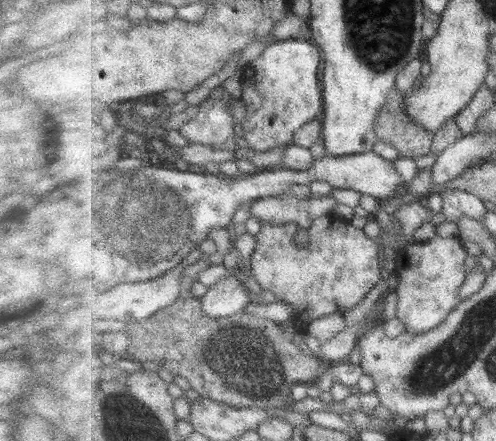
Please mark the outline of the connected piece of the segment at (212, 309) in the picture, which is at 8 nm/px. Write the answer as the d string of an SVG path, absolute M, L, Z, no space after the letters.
M238 272L224 277L202 298L204 313L208 317L221 319L238 314L252 303L248 288Z

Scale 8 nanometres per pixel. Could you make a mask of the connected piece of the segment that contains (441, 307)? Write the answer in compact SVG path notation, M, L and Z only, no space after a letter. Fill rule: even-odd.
M459 237L422 241L405 249L399 249L396 258L396 273L400 276L397 293L398 318L406 325L406 332L424 334L439 327L459 306L458 298L462 284L466 282L469 269L466 258L470 256L465 242Z

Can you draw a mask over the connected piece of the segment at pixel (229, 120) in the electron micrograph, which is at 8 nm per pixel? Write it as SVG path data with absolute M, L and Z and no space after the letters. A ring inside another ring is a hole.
M221 86L216 87L200 105L197 115L190 119L179 132L190 142L218 148L238 150L236 117L232 114L232 94Z

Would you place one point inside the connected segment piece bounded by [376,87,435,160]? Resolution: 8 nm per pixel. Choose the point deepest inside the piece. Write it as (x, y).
(396, 126)

